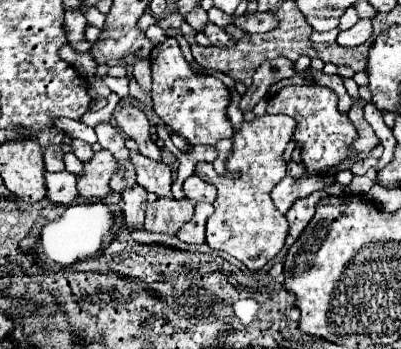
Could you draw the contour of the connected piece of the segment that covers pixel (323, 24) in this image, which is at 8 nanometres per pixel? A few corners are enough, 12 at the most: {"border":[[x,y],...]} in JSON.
{"border":[[306,17],[317,32],[326,32],[339,25],[338,18]]}

